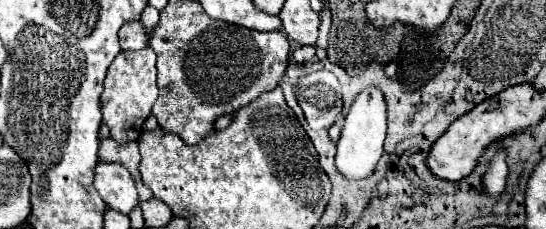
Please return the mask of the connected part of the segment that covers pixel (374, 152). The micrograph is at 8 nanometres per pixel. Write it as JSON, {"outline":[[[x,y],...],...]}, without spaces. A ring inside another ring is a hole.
{"outline":[[[369,86],[359,92],[355,102],[351,104],[349,114],[345,116],[345,126],[337,142],[337,158],[335,158],[341,174],[345,174],[347,178],[367,178],[375,170],[383,154],[385,132],[387,132],[387,104],[383,92],[375,86]]]}

